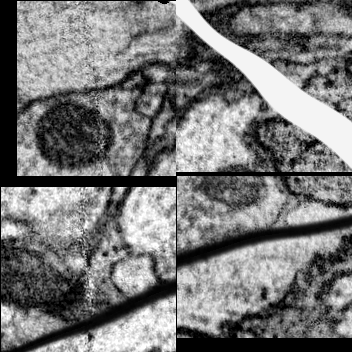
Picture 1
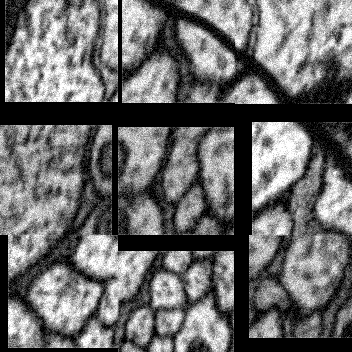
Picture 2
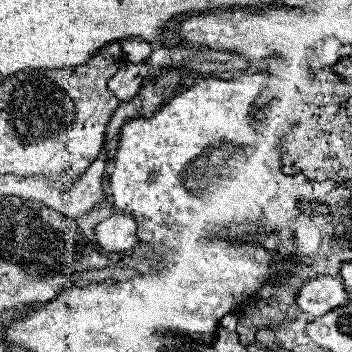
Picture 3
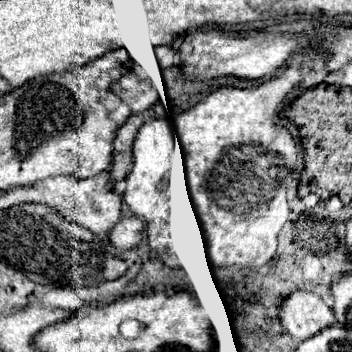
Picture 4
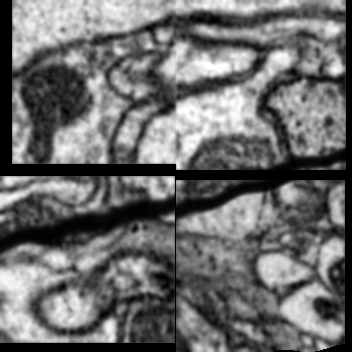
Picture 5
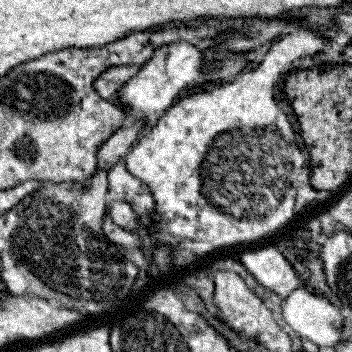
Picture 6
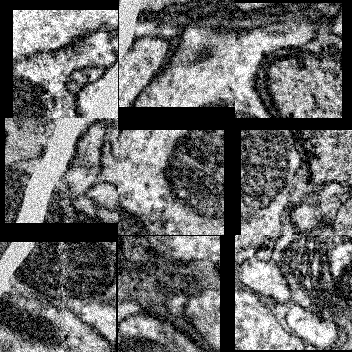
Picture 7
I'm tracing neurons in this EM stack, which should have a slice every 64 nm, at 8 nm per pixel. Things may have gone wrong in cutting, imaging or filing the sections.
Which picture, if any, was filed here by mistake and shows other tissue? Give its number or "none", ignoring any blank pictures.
2

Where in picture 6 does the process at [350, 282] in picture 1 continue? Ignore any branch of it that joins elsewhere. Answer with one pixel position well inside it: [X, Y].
[263, 261]

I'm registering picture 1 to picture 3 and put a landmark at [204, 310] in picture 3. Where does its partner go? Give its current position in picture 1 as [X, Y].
[215, 302]

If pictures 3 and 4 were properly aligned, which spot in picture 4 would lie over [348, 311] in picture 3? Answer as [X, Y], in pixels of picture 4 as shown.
[344, 338]

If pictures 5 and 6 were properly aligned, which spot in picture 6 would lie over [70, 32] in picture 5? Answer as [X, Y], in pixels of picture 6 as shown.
[59, 41]

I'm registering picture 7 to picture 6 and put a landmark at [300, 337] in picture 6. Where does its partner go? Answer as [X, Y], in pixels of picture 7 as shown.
[304, 344]

